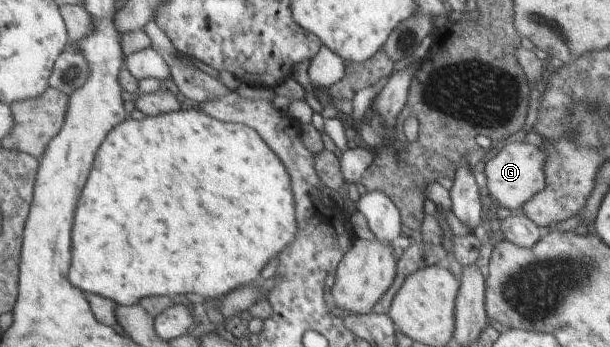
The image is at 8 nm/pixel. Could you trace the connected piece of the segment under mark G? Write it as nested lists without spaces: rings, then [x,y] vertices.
[[[525,141],[501,144],[493,159],[485,164],[488,195],[507,209],[519,209],[525,206],[534,195],[545,189],[545,151],[542,145],[534,145]]]

